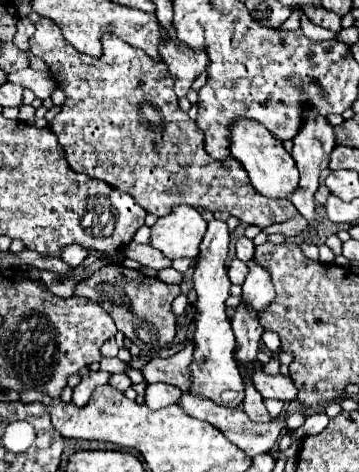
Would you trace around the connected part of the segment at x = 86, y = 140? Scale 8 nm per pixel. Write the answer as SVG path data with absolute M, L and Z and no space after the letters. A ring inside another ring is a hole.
M40 19L36 23L36 33L30 39L30 51L44 59L50 67L50 73L58 87L66 93L66 103L62 111L50 121L50 129L58 137L60 147L66 153L68 165L90 177L102 179L112 187L132 195L148 213L158 217L166 215L174 205L200 205L208 211L226 211L240 219L240 223L258 225L266 229L272 223L282 223L292 219L298 211L288 199L268 199L254 191L244 167L236 159L216 161L204 149L204 135L198 129L196 121L188 117L178 107L178 97L172 89L172 79L168 67L160 59L152 59L144 51L122 43L116 35L104 35L102 39L104 55L100 59L78 53L66 39L62 39L62 31L50 19Z

